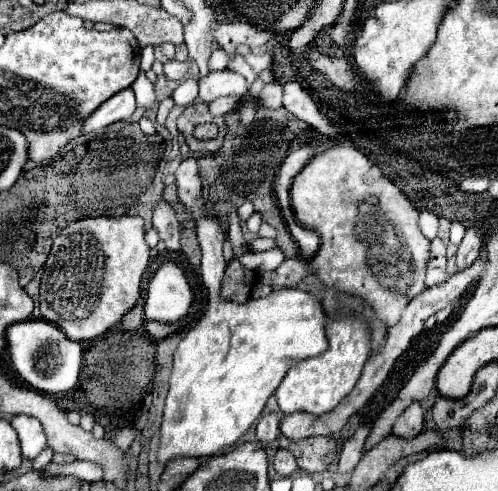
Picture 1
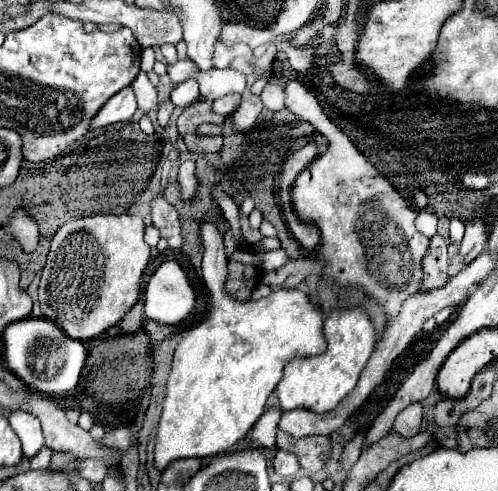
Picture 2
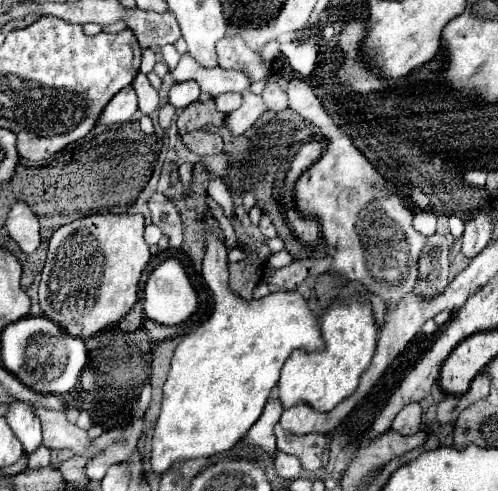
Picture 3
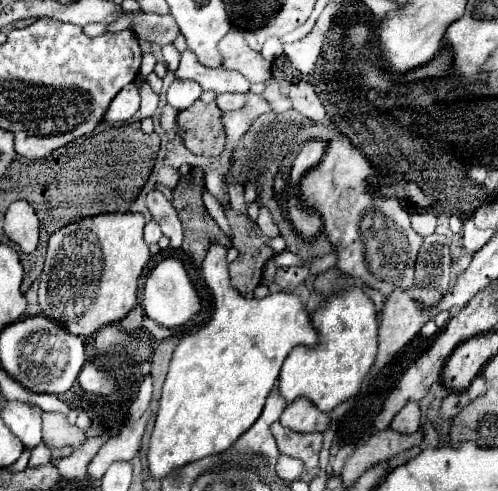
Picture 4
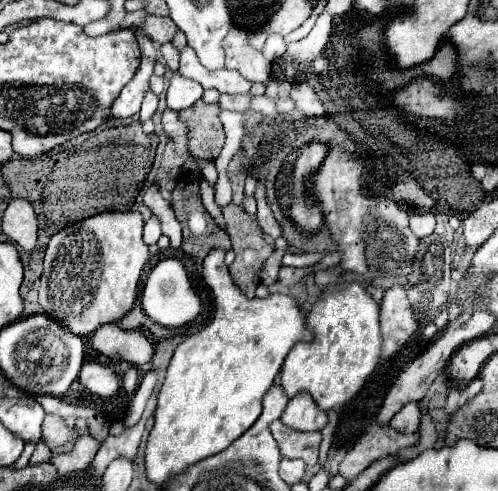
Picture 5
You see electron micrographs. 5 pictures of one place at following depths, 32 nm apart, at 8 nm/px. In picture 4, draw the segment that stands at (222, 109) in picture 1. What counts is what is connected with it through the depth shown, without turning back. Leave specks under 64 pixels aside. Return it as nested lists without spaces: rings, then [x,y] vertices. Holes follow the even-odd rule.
[[[220,94],[216,98],[216,104],[222,108],[222,112],[238,110],[244,106],[244,94]]]

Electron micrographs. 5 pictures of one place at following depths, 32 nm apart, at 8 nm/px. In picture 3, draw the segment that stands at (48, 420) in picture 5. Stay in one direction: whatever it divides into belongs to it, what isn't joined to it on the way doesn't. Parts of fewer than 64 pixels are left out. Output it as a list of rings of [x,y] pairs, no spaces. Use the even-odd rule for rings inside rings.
[[[32,404],[32,410],[36,412],[36,416],[40,416],[46,448],[50,448],[50,450],[68,448],[76,454],[84,454],[88,450],[88,446],[92,444],[92,440],[88,438],[88,432],[78,428],[76,424],[70,424],[62,410],[50,410],[42,404]]]

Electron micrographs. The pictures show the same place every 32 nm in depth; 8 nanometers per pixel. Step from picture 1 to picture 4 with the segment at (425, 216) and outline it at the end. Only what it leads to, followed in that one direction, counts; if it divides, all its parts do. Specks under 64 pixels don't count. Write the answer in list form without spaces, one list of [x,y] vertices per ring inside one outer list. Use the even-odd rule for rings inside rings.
[[[420,212],[420,214],[414,214],[412,216],[412,228],[422,234],[422,236],[428,236],[434,232],[436,228],[436,216],[432,212]]]

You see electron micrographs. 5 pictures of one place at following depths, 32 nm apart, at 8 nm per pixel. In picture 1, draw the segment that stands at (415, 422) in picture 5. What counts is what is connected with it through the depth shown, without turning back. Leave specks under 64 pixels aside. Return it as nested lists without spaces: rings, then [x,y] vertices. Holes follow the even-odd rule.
[[[412,402],[404,414],[396,420],[394,424],[394,434],[400,436],[400,438],[414,438],[422,432],[422,426],[424,426],[424,412],[422,412],[422,406],[420,402]]]

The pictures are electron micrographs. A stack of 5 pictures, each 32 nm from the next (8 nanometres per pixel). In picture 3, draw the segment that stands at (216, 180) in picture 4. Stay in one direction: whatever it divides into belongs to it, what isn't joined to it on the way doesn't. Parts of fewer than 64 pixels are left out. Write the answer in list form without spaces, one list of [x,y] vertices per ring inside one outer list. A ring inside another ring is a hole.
[[[212,174],[212,180],[210,180],[210,186],[208,186],[208,194],[222,206],[222,210],[224,210],[224,214],[228,216],[228,220],[232,220],[232,218],[236,218],[236,210],[234,210],[234,202],[232,202],[232,198],[230,198],[230,194],[228,194],[228,190],[226,190],[226,186],[222,184],[222,180],[216,176],[216,174]]]

